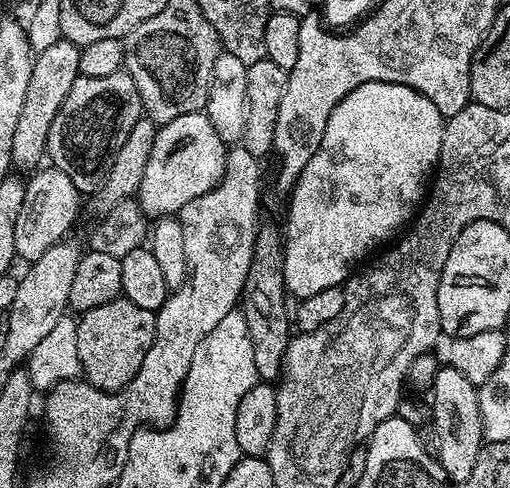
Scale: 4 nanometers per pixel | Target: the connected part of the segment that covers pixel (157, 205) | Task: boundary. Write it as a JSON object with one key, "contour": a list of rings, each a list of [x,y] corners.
{"contour":[[[202,111],[184,113],[184,117],[176,117],[172,121],[161,124],[156,133],[156,141],[152,141],[152,153],[148,156],[148,166],[144,169],[144,177],[138,186],[137,200],[143,213],[151,220],[177,216],[178,210],[188,201],[208,193],[222,179],[226,168],[227,144],[222,142],[220,133],[212,129],[212,121]]]}

